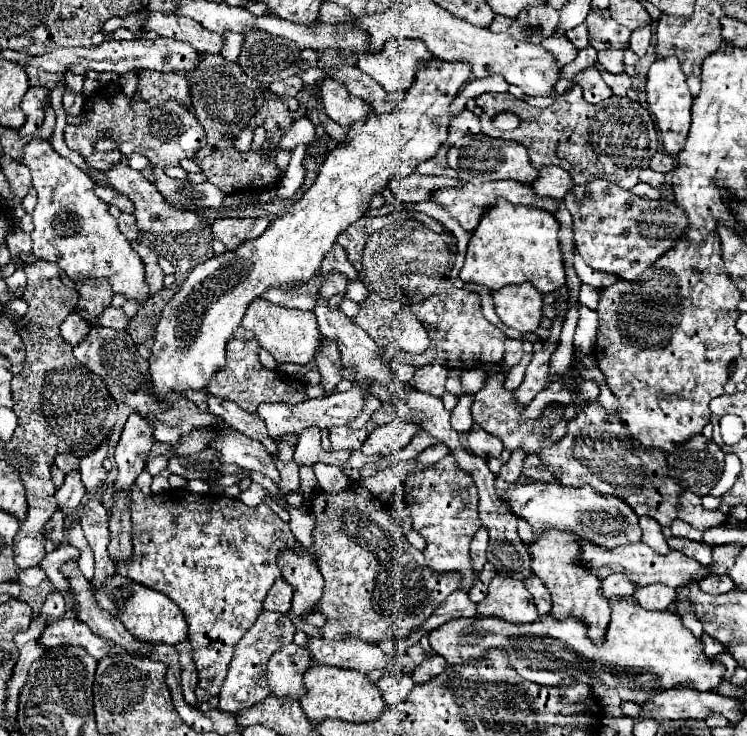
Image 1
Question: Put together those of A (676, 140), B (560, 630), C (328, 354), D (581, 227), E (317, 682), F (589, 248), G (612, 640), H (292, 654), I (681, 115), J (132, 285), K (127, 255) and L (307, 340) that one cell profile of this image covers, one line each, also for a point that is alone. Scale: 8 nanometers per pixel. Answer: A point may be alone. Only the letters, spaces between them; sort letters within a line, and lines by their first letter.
A I
B G
C
D F
E
H
J K
L

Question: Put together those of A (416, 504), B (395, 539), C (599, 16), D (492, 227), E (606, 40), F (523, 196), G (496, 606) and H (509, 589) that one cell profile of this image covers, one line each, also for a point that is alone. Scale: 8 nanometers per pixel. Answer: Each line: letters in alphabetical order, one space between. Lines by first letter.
A
B
C E
D
F
G H

